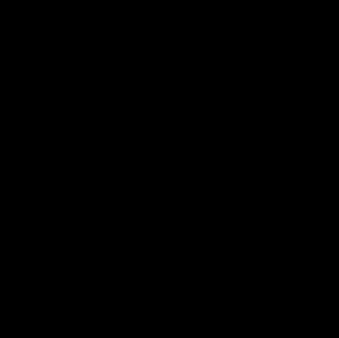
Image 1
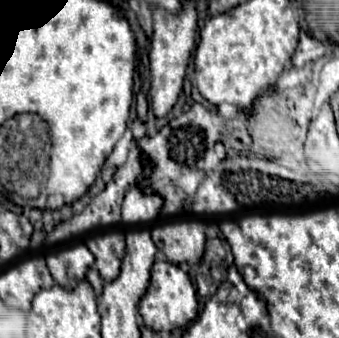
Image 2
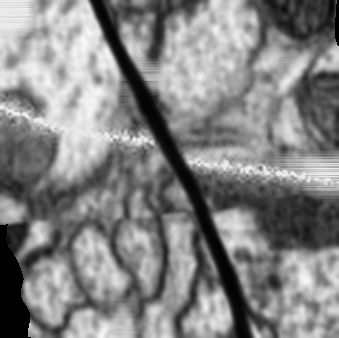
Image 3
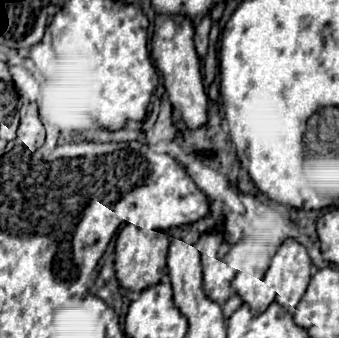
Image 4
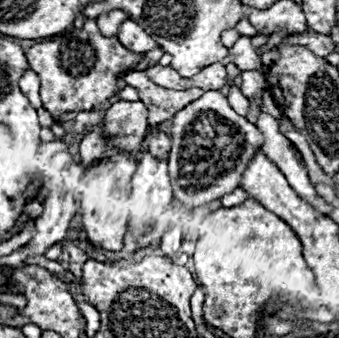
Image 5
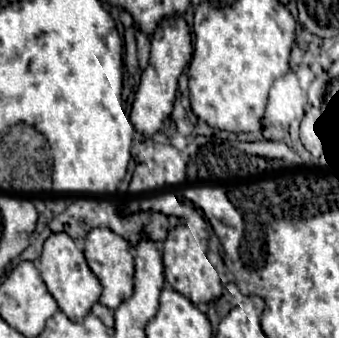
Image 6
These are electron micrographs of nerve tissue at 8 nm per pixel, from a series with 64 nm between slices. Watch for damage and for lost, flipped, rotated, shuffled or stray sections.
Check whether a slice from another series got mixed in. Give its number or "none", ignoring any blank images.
5

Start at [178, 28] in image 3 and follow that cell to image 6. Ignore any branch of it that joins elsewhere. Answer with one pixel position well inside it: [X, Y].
[238, 50]

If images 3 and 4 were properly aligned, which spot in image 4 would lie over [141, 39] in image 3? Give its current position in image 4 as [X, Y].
[169, 40]

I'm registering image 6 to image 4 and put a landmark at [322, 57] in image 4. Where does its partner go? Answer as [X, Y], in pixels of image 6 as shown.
[33, 70]

